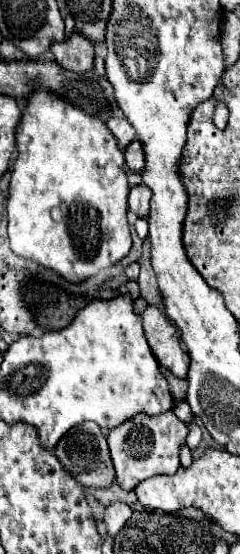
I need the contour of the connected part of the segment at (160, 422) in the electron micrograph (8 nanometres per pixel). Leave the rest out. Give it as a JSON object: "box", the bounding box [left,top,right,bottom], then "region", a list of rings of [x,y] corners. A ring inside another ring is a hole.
{"box":[107,410,187,490],"region":[[[171,410],[159,414],[157,418],[149,418],[145,414],[137,414],[129,422],[113,428],[107,436],[111,458],[117,472],[117,484],[125,490],[133,490],[145,478],[157,474],[175,474],[179,468],[179,446],[185,444],[187,426],[181,422]]]}

